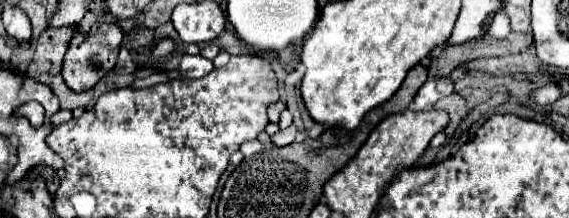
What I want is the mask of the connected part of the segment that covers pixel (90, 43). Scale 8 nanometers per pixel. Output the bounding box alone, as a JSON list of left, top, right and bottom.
[62,21,124,93]

